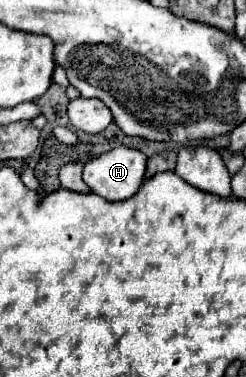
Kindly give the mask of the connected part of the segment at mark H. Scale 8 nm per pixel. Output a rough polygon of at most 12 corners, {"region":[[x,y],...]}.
{"region":[[118,146],[84,164],[104,200],[128,200],[144,182],[146,154]]}

